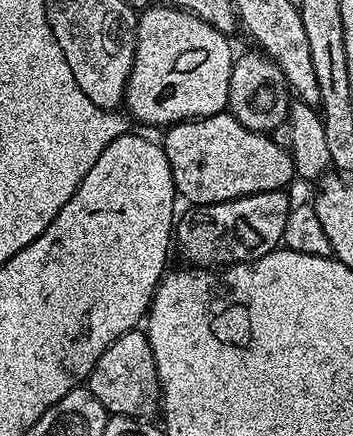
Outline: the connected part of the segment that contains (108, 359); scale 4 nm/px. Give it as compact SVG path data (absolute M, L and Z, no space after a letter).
M141 328L128 330L110 344L90 372L87 389L110 415L126 414L128 418L152 419L152 414L158 413L161 404L161 385L148 333Z

